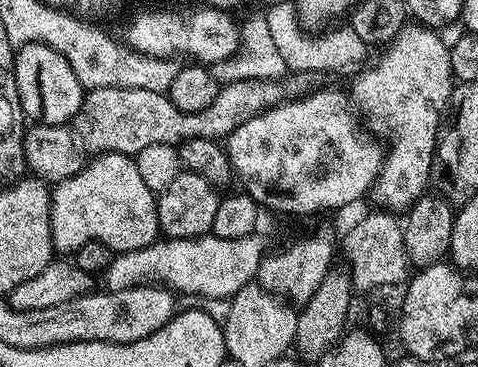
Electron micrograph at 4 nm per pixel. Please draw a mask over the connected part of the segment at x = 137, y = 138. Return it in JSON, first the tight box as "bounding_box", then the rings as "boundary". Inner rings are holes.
{"bounding_box":[71,73,318,156],"boundary":[[[290,73],[278,80],[275,78],[248,78],[242,82],[227,82],[218,89],[215,100],[211,100],[203,112],[179,112],[171,104],[168,93],[147,92],[147,88],[99,88],[90,90],[81,101],[79,112],[71,123],[76,141],[93,152],[127,154],[136,156],[151,144],[177,146],[187,140],[212,138],[225,140],[239,124],[247,124],[256,114],[270,110],[290,98],[302,98],[318,85],[315,74]]]}

